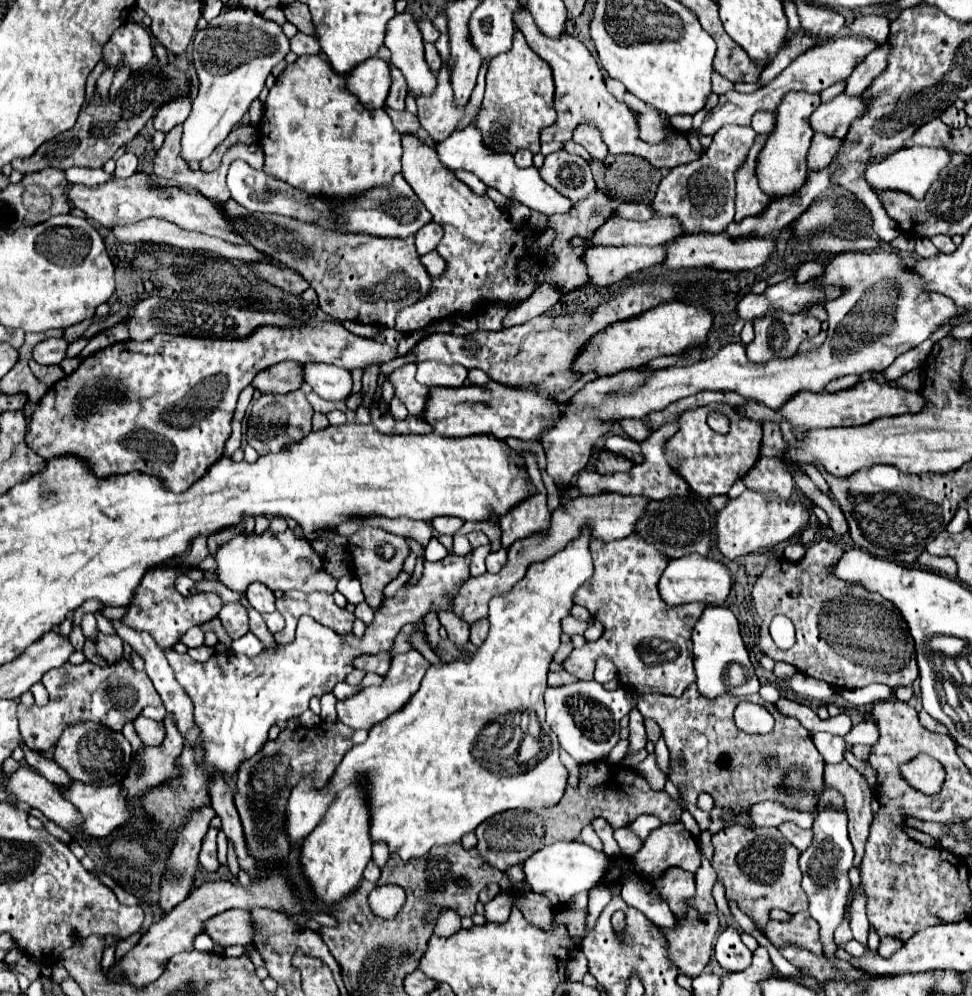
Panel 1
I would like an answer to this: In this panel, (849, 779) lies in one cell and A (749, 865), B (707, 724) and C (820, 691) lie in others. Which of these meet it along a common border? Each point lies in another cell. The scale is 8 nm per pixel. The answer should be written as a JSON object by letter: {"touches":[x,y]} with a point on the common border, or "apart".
{"A":"apart","B":{"touches":[823,775]},"C":"apart"}

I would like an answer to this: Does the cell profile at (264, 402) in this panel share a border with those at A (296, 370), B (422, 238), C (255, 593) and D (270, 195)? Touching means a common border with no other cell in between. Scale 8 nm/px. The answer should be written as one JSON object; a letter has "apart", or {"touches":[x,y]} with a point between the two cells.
{"A":{"touches":[281,394]},"B":"apart","C":"apart","D":"apart"}

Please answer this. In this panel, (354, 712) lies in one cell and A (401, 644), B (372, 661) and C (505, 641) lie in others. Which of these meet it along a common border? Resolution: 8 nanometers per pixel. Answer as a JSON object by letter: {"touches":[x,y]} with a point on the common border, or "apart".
{"A":{"touches":[401,653]},"B":{"touches":[389,666]},"C":{"touches":[404,704]}}

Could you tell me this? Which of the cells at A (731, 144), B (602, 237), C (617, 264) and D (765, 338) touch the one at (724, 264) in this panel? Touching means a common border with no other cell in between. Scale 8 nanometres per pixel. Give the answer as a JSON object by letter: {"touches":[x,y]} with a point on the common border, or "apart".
{"A":{"touches":[705,232]},"B":{"touches":[674,238]},"C":{"touches":[666,253]},"D":"apart"}

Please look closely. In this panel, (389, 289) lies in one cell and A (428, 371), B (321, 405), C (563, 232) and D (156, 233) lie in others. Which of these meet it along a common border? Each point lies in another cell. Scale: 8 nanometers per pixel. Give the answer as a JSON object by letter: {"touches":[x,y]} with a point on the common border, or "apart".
{"A":"apart","B":"apart","C":{"touches":[412,302]},"D":{"touches":[259,251]}}

